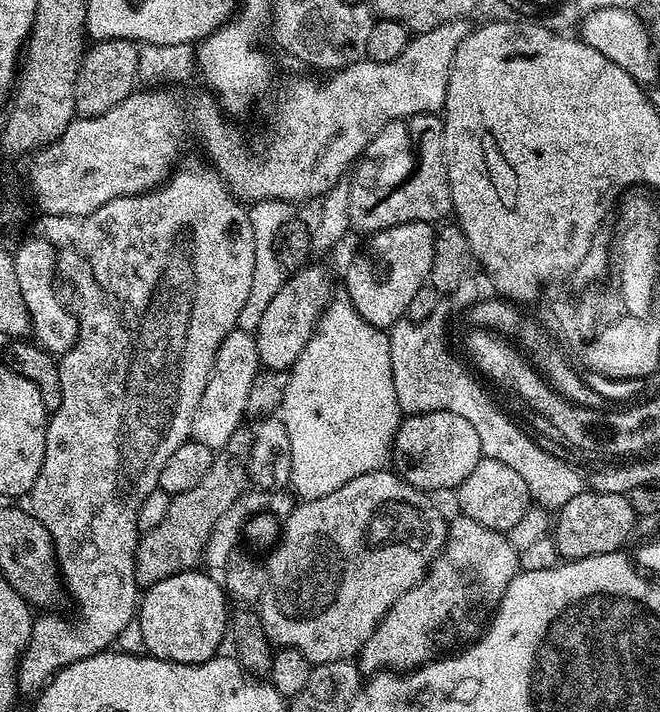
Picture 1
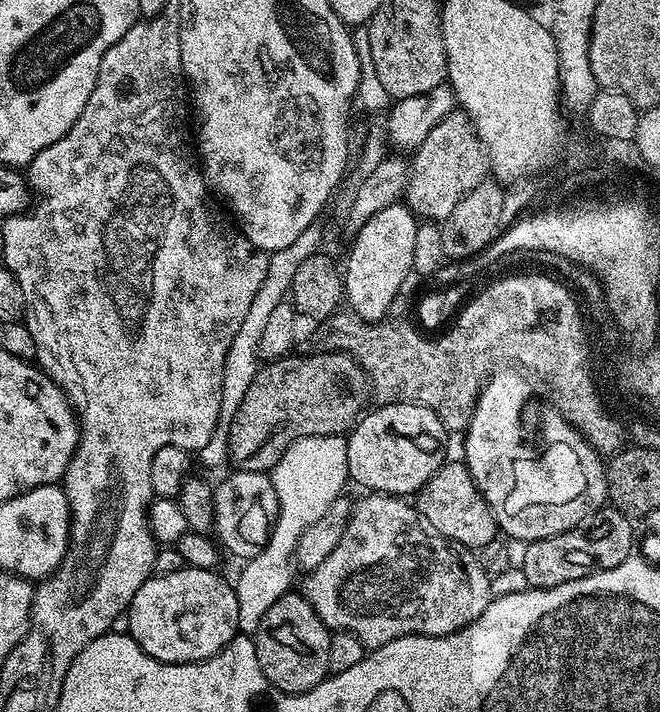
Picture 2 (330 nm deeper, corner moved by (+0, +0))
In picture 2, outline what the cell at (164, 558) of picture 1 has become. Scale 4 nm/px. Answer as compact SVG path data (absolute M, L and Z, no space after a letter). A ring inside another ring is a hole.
M312 350L309 356L296 355L267 361L246 390L228 447L229 461L241 472L267 473L298 438L347 433L369 407L368 374L353 356L323 350Z

